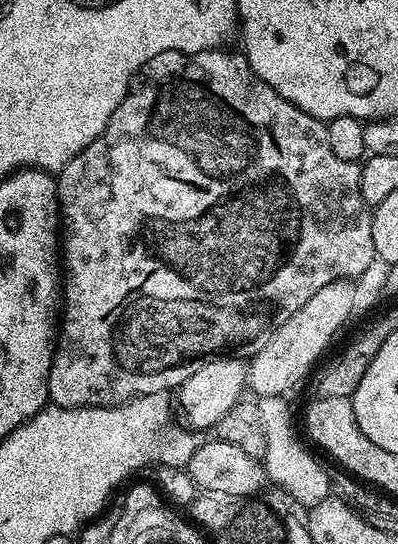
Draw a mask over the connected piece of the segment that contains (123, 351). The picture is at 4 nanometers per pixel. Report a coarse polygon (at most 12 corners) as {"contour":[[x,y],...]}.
{"contour":[[155,54],[56,177],[58,408],[375,264],[361,164]]}

